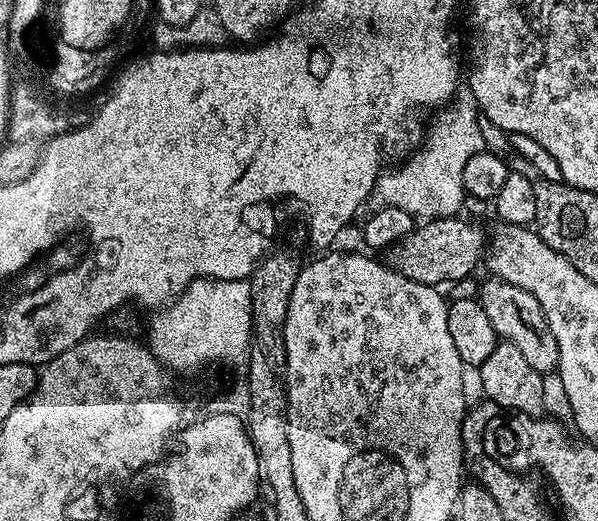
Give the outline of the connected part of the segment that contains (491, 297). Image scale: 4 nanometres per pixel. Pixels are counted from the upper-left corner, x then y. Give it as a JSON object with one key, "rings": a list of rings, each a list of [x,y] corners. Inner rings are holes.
{"rings":[[[485,277],[485,282],[478,286],[478,300],[494,324],[494,332],[503,341],[514,344],[514,348],[522,351],[522,356],[539,374],[548,376],[556,370],[558,364],[558,340],[554,340],[554,332],[550,332],[550,324],[542,312],[542,304],[526,292],[526,288],[517,288],[515,284],[506,284],[501,278]]]}

